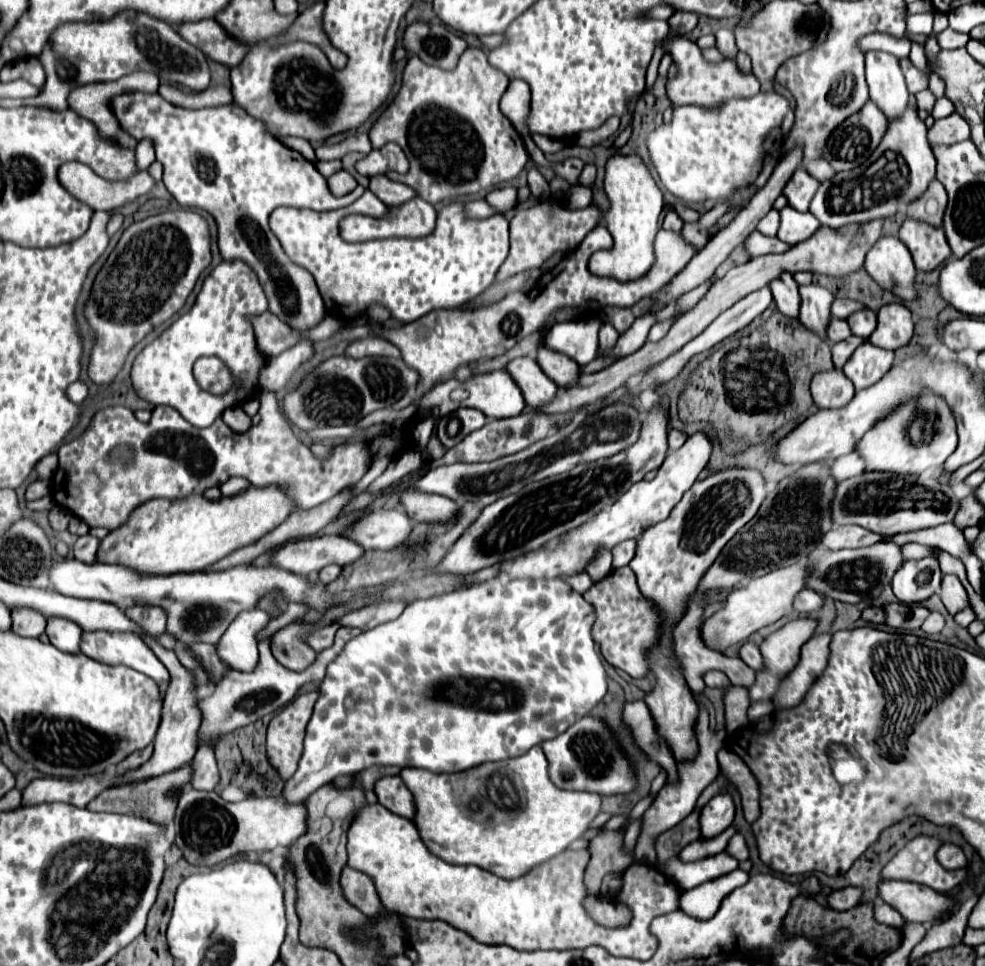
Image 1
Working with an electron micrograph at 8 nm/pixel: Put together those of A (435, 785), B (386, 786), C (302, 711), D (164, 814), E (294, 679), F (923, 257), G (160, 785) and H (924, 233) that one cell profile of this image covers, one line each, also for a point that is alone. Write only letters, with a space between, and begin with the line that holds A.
A
B
C
D G
E
F H

